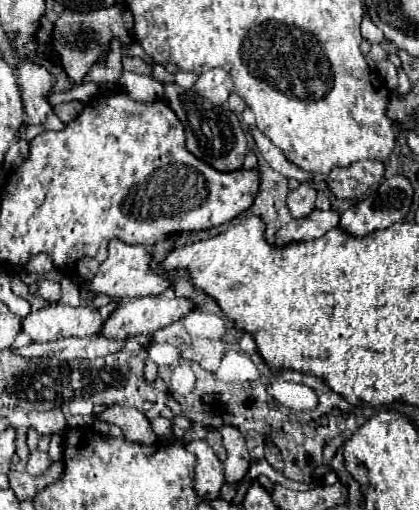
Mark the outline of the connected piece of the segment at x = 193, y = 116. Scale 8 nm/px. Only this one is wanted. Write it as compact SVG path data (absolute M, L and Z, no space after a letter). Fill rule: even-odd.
M166 84L164 86L164 102L178 114L180 122L184 124L186 130L186 148L200 158L202 162L214 166L216 170L238 170L242 168L246 150L248 150L248 140L242 130L242 124L238 116L232 110L226 110L222 106L216 106L202 98L196 90L184 90L176 84Z

